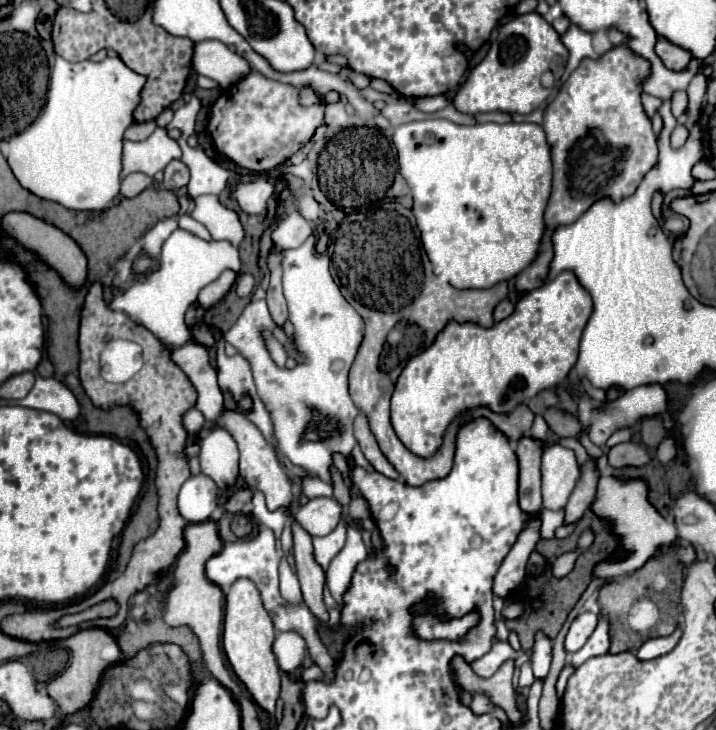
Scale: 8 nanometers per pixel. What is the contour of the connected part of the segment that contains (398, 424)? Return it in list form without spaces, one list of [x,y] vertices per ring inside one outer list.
[[[565,270],[555,280],[549,280],[541,288],[521,296],[515,312],[491,328],[483,328],[473,322],[449,322],[447,328],[437,336],[433,346],[407,362],[395,384],[391,398],[391,424],[395,428],[395,434],[413,454],[427,458],[437,452],[445,428],[463,410],[485,404],[493,412],[509,414],[517,404],[531,400],[537,392],[559,386],[577,362],[579,340],[591,312],[593,302],[589,292],[579,284],[573,272]]]

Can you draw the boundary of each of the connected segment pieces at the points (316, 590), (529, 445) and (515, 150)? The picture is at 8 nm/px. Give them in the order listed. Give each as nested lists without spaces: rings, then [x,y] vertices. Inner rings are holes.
[[[293,522],[293,558],[295,558],[297,578],[301,582],[305,604],[309,606],[309,610],[313,612],[315,618],[319,618],[321,622],[327,624],[329,622],[329,610],[323,602],[325,572],[315,562],[311,536],[297,522]]]
[[[523,436],[515,442],[519,458],[519,506],[525,512],[541,512],[541,454],[543,442]]]
[[[437,118],[437,120],[419,120],[419,122],[409,122],[409,124],[401,124],[395,128],[393,134],[393,146],[397,148],[397,162],[399,162],[399,172],[405,178],[405,182],[411,188],[411,196],[413,196],[413,214],[417,220],[417,228],[421,234],[421,242],[423,248],[433,264],[433,272],[441,282],[447,282],[455,288],[491,288],[501,280],[509,280],[515,278],[523,268],[527,268],[539,250],[539,242],[545,230],[545,222],[543,222],[543,212],[551,194],[551,152],[549,152],[549,144],[545,140],[545,132],[539,124],[517,124],[517,122],[507,122],[507,124],[495,124],[495,122],[487,122],[487,124],[473,124],[473,126],[459,126],[453,124],[449,120]]]

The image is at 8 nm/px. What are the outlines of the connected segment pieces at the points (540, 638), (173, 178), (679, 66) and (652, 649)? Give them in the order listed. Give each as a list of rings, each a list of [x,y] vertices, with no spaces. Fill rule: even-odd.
[[[539,632],[535,636],[535,644],[531,648],[531,668],[533,668],[533,674],[539,680],[543,680],[547,676],[549,664],[551,664],[551,638],[545,636],[543,632]]]
[[[173,160],[167,164],[165,168],[165,180],[163,180],[163,188],[167,190],[179,190],[181,186],[187,186],[189,182],[189,168],[181,162],[181,160]]]
[[[659,38],[655,50],[657,50],[657,54],[661,56],[661,60],[665,62],[665,66],[669,66],[669,68],[673,68],[673,70],[685,70],[687,62],[691,60],[691,54],[689,54],[687,50],[671,44],[671,42],[665,40],[665,38]]]
[[[677,628],[677,630],[675,630],[673,634],[669,634],[669,636],[651,638],[651,640],[647,640],[647,642],[639,648],[637,658],[639,658],[639,660],[653,660],[653,658],[659,658],[659,656],[671,652],[671,650],[677,646],[679,638],[681,638],[681,628]]]

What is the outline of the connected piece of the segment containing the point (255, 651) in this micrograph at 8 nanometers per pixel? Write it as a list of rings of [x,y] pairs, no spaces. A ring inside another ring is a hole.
[[[245,578],[235,580],[229,594],[225,596],[223,648],[233,672],[247,686],[255,702],[269,714],[275,714],[275,704],[281,688],[281,676],[279,676],[277,658],[273,654],[273,642],[275,642],[275,628],[269,614],[263,608],[257,586]]]

